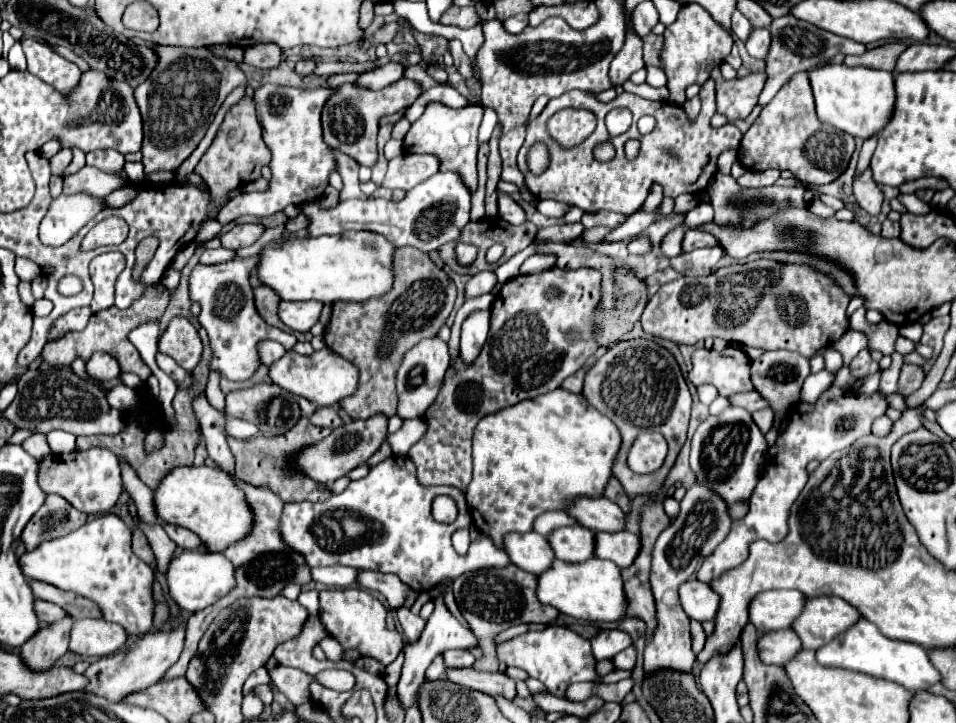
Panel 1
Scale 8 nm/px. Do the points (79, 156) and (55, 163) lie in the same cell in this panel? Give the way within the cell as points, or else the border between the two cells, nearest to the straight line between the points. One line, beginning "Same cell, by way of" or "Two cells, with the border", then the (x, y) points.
Two cells, with the border (61, 176), (64, 173), (64, 170), (66, 170), (66, 168), (68, 168), (68, 166), (72, 163), (73, 149)

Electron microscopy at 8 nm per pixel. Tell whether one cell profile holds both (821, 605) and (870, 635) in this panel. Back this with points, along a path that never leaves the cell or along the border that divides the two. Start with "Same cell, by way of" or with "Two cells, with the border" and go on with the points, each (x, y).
Two cells, with the border (814, 652), (821, 645), (827, 644), (827, 641), (833, 640), (838, 634), (841, 634), (845, 629), (850, 628), (852, 624), (861, 619)

